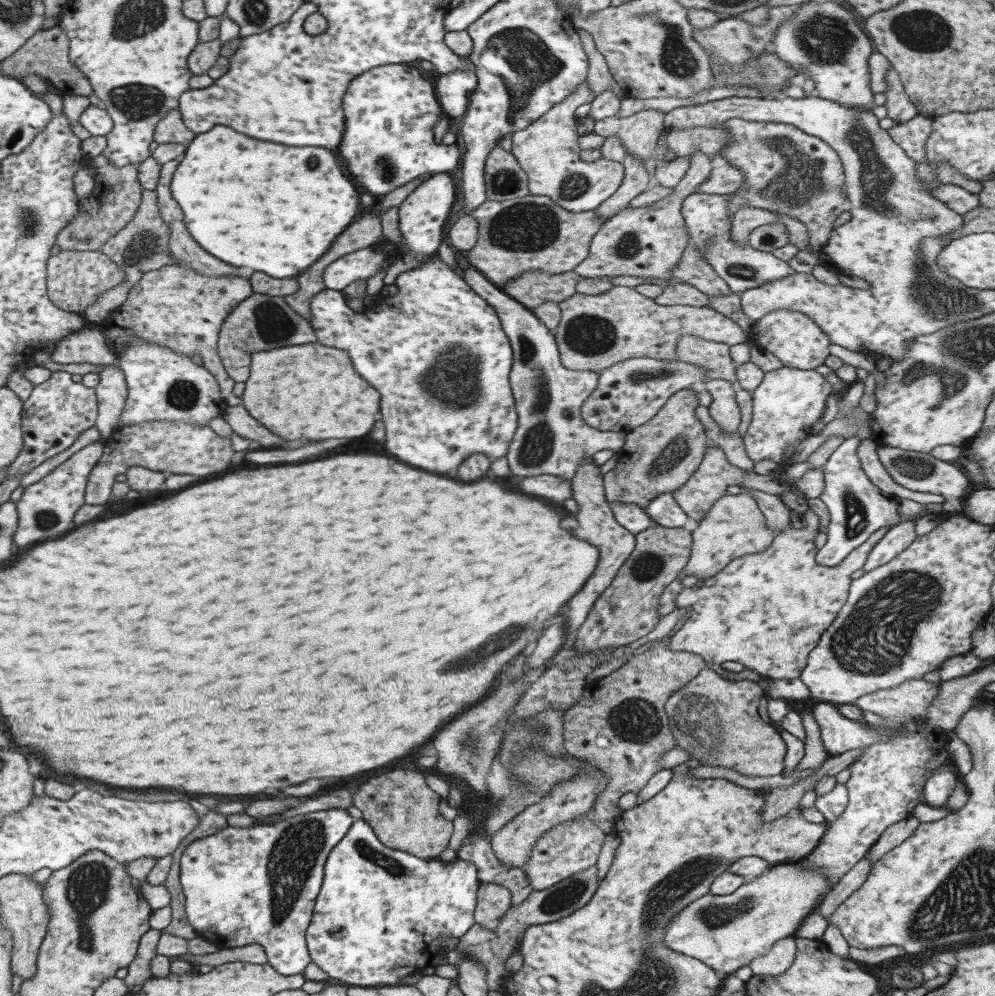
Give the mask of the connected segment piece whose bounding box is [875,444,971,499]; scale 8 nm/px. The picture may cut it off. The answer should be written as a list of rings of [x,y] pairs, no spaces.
[[[877,444],[875,448],[879,461],[889,476],[902,488],[913,492],[927,492],[944,498],[964,498],[970,479],[962,468],[952,462],[945,462],[933,458],[930,453],[923,454],[913,451],[899,450]]]

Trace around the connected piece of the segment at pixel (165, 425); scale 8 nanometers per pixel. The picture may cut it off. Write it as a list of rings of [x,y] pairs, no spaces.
[[[151,420],[148,423],[133,424],[133,426],[121,426],[113,430],[109,438],[102,443],[102,455],[91,469],[84,490],[84,504],[97,506],[105,504],[107,500],[117,500],[111,497],[111,489],[115,484],[115,476],[123,474],[131,466],[141,466],[155,472],[169,472],[169,474],[193,474],[193,476],[207,476],[213,472],[221,472],[229,466],[231,458],[230,438],[223,438],[215,434],[209,426],[194,426],[183,422],[165,422],[165,420]]]

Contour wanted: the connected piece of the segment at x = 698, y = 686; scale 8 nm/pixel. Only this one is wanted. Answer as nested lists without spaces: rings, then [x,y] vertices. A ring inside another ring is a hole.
[[[705,668],[701,669],[695,678],[692,678],[683,688],[676,690],[663,704],[663,711],[667,715],[668,727],[671,731],[673,738],[675,739],[675,746],[683,750],[688,751],[688,758],[695,759],[699,764],[703,766],[718,766],[734,770],[743,776],[775,776],[775,774],[781,774],[784,769],[783,758],[785,754],[785,745],[783,744],[780,733],[775,730],[775,725],[772,724],[768,717],[766,710],[768,696],[766,692],[761,689],[756,682],[739,680],[733,681],[722,678],[721,675],[715,673],[713,670]]]

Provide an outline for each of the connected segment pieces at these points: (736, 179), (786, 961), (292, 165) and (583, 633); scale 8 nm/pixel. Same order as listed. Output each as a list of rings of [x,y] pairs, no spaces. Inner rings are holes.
[[[726,163],[721,167],[712,168],[707,180],[699,184],[695,192],[731,196],[741,188],[741,180],[743,180],[741,169]]]
[[[795,937],[781,938],[765,955],[753,957],[748,966],[753,975],[778,976],[793,963],[795,953]]]
[[[213,126],[207,132],[201,132],[194,136],[191,143],[186,145],[186,150],[181,156],[181,160],[177,163],[172,174],[169,192],[174,201],[181,206],[183,210],[183,218],[185,218],[185,226],[191,234],[191,238],[211,256],[215,256],[217,260],[235,266],[235,268],[251,268],[255,272],[263,272],[271,278],[289,278],[295,276],[299,272],[303,272],[309,264],[313,264],[321,254],[327,252],[327,248],[331,246],[331,242],[353,222],[353,218],[359,212],[359,202],[357,202],[357,190],[353,188],[353,184],[343,176],[343,172],[339,170],[339,164],[335,160],[335,156],[325,150],[325,148],[289,148],[283,144],[273,144],[273,142],[261,142],[261,140],[253,140],[249,136],[241,136],[237,132],[233,132],[231,128],[225,126]]]
[[[654,524],[634,535],[633,551],[619,567],[609,586],[595,599],[585,621],[577,629],[573,649],[589,652],[628,645],[655,627],[661,618],[657,614],[659,595],[689,560],[690,542],[691,532],[683,527],[665,528]]]

